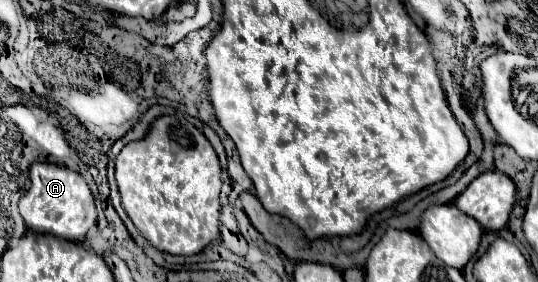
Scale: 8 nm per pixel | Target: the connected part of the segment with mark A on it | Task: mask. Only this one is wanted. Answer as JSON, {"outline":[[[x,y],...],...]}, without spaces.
{"outline":[[[35,162],[29,170],[29,178],[31,188],[19,200],[19,212],[25,224],[41,234],[53,234],[71,242],[81,242],[87,230],[97,222],[95,200],[83,176],[57,164]]]}

